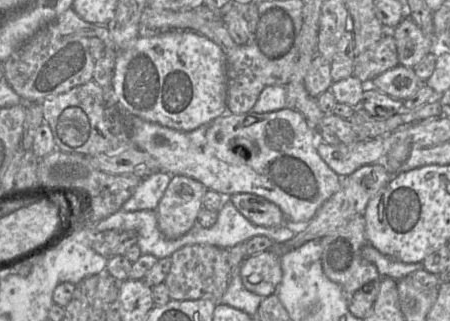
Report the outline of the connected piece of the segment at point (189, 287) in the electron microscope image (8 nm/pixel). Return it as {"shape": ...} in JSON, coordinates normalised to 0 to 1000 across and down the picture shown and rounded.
{"shape":[[[462,760],[416,763],[380,794],[380,838],[364,875],[376,900],[380,935],[464,931],[489,944],[511,872],[516,832],[507,807],[509,776]]]}

